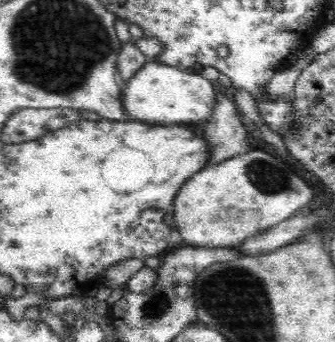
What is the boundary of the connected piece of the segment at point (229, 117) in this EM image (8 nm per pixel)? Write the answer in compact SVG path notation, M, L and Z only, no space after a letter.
M217 89L217 104L204 130L211 141L218 141L215 148L219 148L219 152L215 152L215 160L211 159L211 164L219 164L247 150L245 148L247 132L243 130L243 124L237 113L235 102Z

